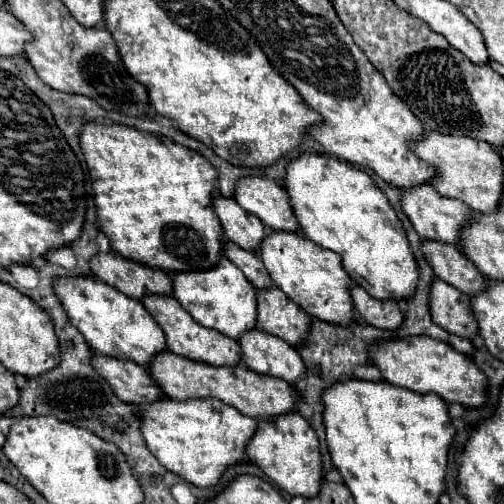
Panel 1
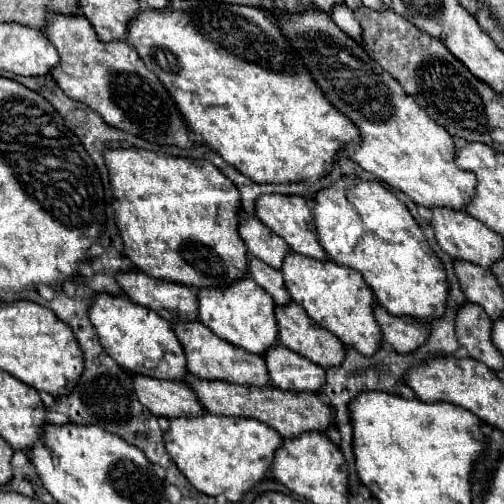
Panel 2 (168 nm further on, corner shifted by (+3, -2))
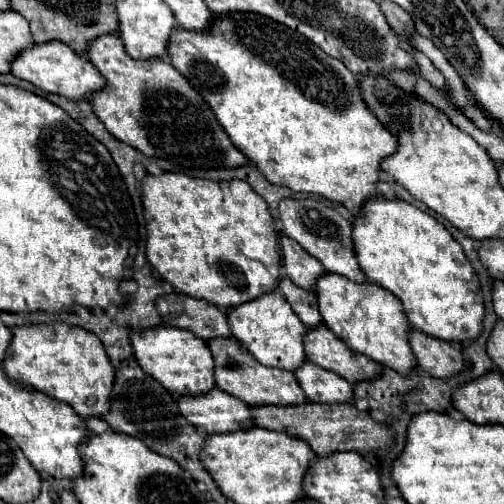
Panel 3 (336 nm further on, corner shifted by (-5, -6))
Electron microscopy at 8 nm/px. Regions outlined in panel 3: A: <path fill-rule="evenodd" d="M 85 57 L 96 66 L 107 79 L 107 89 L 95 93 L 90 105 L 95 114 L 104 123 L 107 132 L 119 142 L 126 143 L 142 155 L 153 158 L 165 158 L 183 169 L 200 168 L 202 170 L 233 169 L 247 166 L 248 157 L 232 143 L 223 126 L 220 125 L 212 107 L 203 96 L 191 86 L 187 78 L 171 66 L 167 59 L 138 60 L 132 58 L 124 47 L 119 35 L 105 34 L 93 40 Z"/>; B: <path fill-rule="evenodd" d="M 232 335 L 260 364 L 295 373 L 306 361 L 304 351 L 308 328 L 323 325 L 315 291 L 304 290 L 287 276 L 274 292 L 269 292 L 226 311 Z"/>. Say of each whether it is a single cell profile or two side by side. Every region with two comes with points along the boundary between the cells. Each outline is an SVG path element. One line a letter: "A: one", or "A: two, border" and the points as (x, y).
A: one
B: two, border (277, 290), (285, 298), (299, 319), (308, 327)

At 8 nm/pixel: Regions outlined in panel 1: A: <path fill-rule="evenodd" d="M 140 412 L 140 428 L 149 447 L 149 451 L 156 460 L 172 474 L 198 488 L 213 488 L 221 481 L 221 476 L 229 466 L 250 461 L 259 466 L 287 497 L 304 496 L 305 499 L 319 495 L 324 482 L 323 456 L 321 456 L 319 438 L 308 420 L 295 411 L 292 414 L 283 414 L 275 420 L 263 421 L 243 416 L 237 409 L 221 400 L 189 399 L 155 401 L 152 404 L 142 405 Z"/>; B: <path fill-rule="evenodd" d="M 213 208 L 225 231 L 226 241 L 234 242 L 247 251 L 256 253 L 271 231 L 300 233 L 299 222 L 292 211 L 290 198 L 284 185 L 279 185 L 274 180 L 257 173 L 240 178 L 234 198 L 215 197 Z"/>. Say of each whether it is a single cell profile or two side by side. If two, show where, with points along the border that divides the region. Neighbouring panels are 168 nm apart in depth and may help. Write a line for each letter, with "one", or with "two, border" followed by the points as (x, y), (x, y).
A: two, border (258, 421), (254, 434), (245, 446), (249, 459)
B: two, border (234, 198), (242, 207), (254, 213), (271, 230)

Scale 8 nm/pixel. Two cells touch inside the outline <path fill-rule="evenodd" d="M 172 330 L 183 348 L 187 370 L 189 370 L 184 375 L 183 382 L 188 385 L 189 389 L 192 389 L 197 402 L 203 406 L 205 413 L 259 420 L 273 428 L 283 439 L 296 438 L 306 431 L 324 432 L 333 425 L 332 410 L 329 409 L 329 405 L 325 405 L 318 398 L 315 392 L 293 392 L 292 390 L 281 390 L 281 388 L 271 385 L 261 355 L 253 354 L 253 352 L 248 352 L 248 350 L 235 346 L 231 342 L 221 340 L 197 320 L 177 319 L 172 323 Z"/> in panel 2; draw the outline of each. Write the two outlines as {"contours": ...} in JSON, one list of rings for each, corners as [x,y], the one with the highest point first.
{"contours":[[[[177,319],[172,323],[172,330],[183,348],[187,370],[196,378],[224,380],[225,382],[233,382],[233,384],[252,386],[271,385],[261,355],[253,354],[253,352],[248,352],[231,342],[221,340],[197,320]]],[[[190,371],[184,375],[183,382],[192,389],[205,413],[259,420],[273,428],[283,439],[296,438],[306,431],[324,432],[333,425],[332,410],[315,392],[293,392],[273,385],[252,386],[224,380],[203,380],[193,376]]]]}

